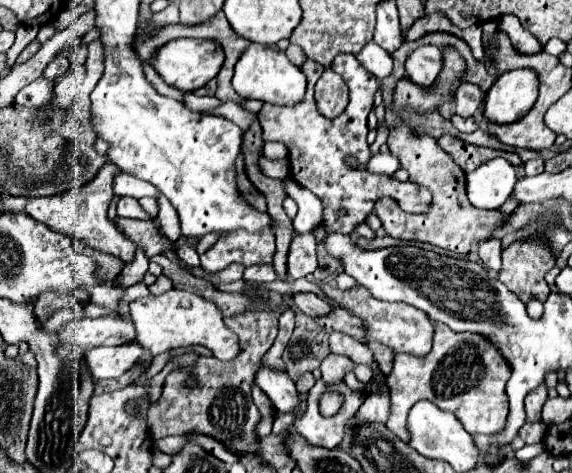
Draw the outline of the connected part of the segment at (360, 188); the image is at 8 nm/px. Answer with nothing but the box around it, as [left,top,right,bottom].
[257,54,431,236]

